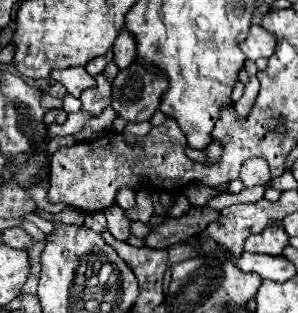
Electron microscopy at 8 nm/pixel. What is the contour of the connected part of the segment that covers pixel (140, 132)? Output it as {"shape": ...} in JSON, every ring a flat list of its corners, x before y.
{"shape":[[149,121,140,123,128,123,123,134,125,134,126,142,131,146,134,144,138,137,145,136,150,132,152,125]]}

